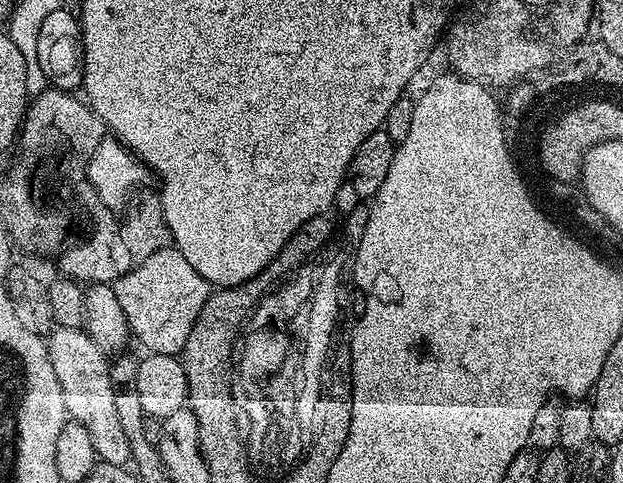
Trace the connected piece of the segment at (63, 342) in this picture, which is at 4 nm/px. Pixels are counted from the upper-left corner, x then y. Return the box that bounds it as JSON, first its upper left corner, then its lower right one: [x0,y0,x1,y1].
[46,326,131,466]

